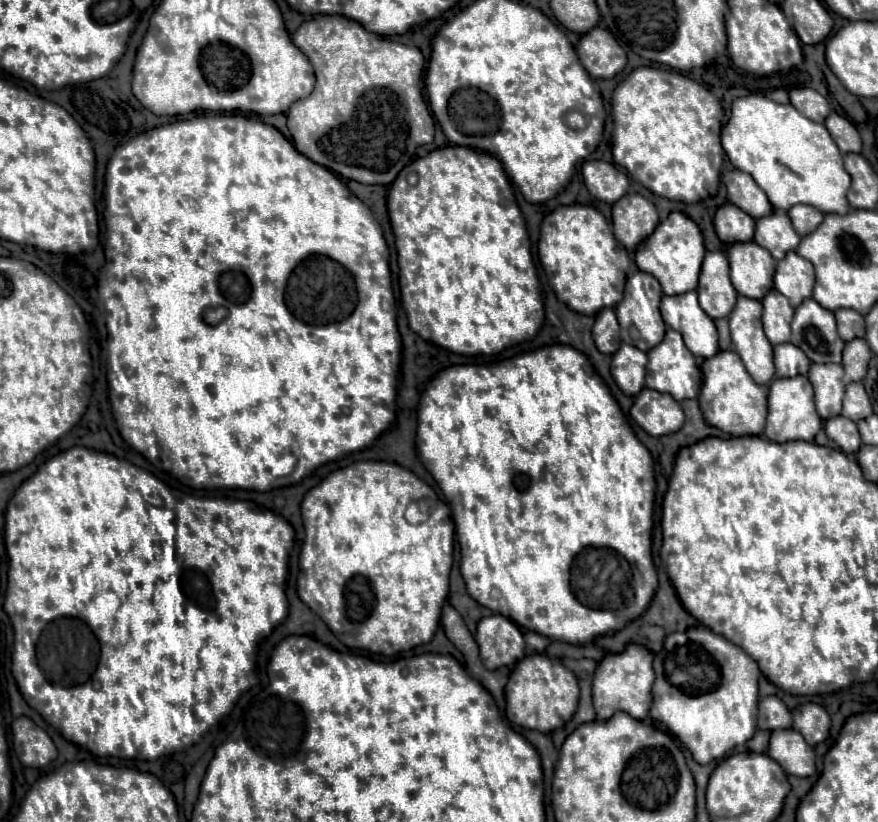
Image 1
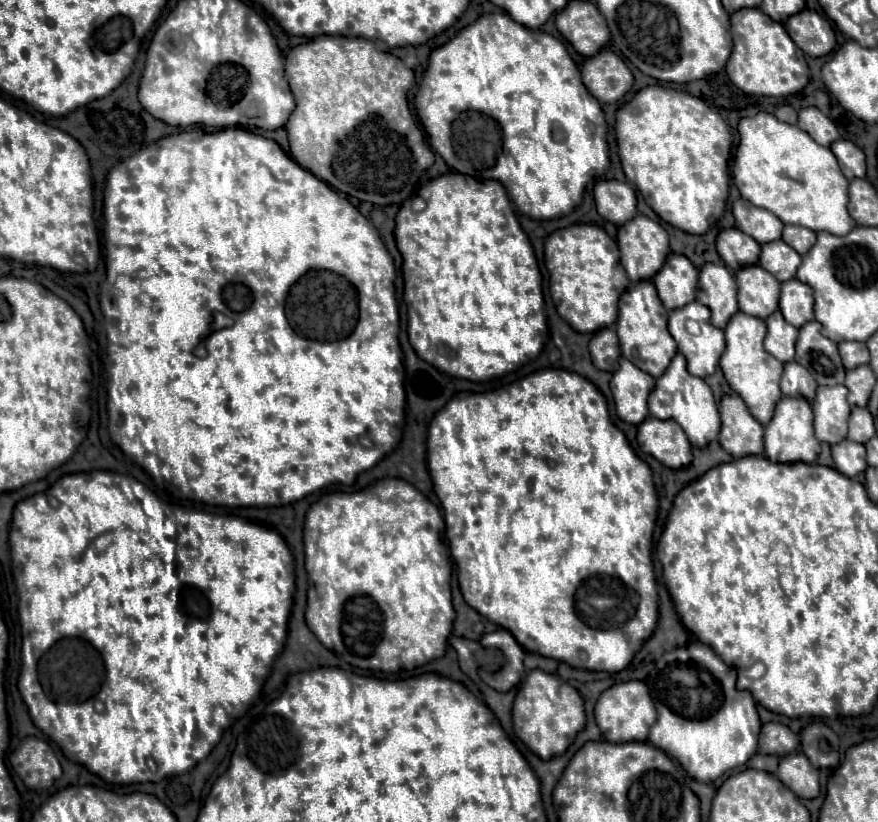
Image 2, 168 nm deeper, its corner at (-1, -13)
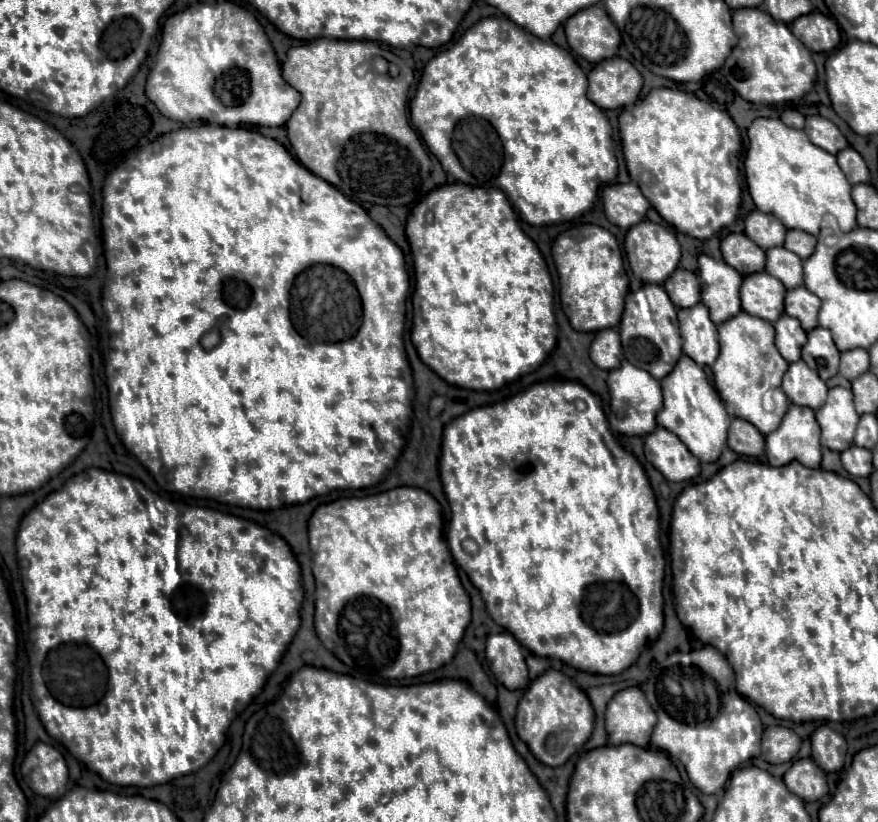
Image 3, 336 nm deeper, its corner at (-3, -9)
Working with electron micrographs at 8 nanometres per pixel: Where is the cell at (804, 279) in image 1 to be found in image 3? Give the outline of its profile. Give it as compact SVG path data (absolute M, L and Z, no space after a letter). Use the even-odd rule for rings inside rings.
M807 287L789 289L785 295L785 313L797 317L805 331L817 327L817 311L821 307L821 299L811 293Z

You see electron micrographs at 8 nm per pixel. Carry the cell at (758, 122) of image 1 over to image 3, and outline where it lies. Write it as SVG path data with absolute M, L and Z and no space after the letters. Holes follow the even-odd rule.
M773 117L755 119L751 123L751 127L747 129L747 137L749 137L749 149L747 149L745 163L743 163L745 165L745 179L747 179L749 193L751 193L759 211L777 215L777 219L781 219L781 223L787 229L803 229L811 235L819 233L821 221L825 215L833 215L843 233L857 227L855 203L851 199L851 183L845 179L845 173L837 165L835 155L831 155L825 149L811 143L803 129L787 127L781 119L773 119Z

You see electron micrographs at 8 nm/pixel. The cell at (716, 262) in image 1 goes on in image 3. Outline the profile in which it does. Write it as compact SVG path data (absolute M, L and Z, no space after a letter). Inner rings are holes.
M709 255L699 257L699 281L701 303L709 307L713 323L723 323L741 311L739 289L743 275L729 267L725 261L717 261Z

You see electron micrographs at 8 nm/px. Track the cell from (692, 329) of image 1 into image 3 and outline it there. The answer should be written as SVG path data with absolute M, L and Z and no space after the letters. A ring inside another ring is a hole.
M697 303L689 309L677 309L679 329L683 337L683 353L699 367L711 367L719 351L717 325L709 317L709 309Z

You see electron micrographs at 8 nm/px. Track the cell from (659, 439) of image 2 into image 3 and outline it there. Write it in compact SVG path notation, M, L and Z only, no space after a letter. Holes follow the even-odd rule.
M655 427L653 433L643 437L643 441L645 457L663 473L667 481L685 481L699 475L699 459L693 457L685 443L665 427Z

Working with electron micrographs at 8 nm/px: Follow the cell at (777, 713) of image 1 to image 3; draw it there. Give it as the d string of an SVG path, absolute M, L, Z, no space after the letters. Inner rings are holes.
M775 725L775 727L767 727L763 733L763 753L761 757L769 763L785 763L791 761L801 745L801 737L783 727L783 725Z

